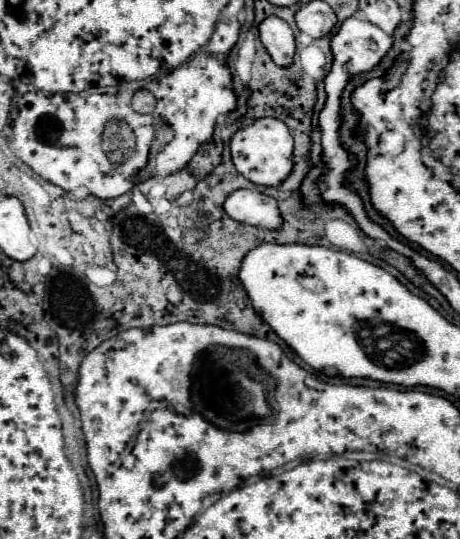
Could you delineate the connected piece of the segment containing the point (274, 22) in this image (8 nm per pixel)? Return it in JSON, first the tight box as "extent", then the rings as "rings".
{"extent":[259,17,295,67],"rings":[[[267,17],[261,25],[259,25],[259,35],[261,41],[265,45],[265,49],[269,51],[271,59],[279,65],[279,67],[289,67],[293,63],[293,55],[295,55],[295,35],[293,29],[279,17]]]}

